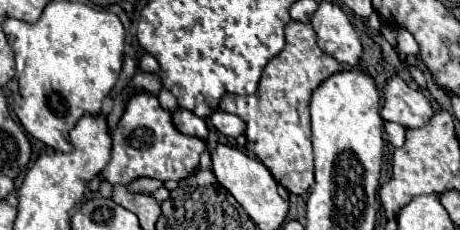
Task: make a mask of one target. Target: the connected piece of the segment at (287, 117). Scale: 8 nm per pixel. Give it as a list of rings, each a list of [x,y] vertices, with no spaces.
[[[291,20],[287,24],[287,42],[281,54],[269,60],[263,70],[259,90],[251,96],[225,94],[219,108],[245,120],[247,142],[255,156],[269,168],[273,178],[291,194],[307,192],[313,180],[313,144],[309,100],[313,90],[331,74],[343,70],[341,64],[317,46],[311,24]]]

